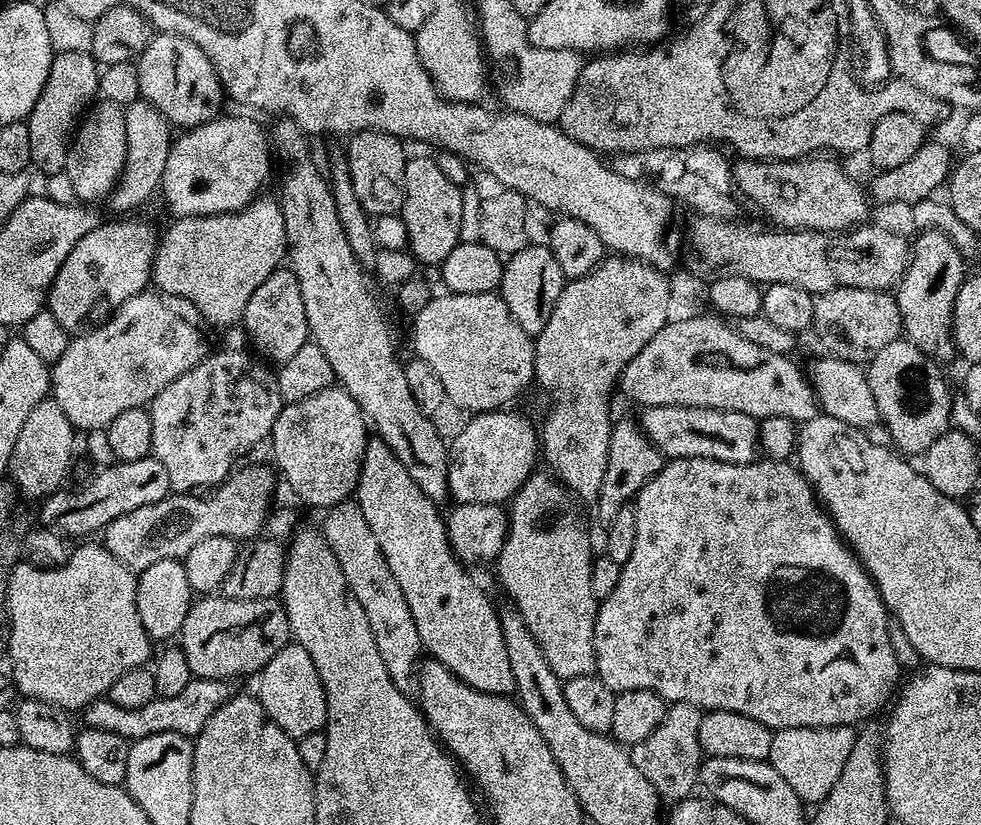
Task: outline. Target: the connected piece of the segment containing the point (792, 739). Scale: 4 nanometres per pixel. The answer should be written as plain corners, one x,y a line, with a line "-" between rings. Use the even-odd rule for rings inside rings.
851,724
833,728
777,728
772,734
767,761
786,778
790,790
805,805
816,806
838,782
838,774
842,774
842,766
846,766
846,758
854,750
856,734
857,729

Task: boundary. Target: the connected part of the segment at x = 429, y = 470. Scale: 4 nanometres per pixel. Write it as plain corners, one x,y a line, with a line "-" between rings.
277,119
277,124
270,128
270,143
277,161
285,164
284,181
280,184
278,199
282,218
286,226
286,256
290,261
290,269
297,276
298,287
302,294
302,303
306,310
306,322
311,343
317,344
330,361
330,370
334,370
339,387
345,388
358,402
365,417
374,429
375,435
394,450
398,462
406,466
406,474
418,482
418,490
426,494
426,498
437,502
447,501
448,494
448,448
446,440
440,437
436,424
420,409
412,388
408,385
408,376
396,357
396,344
392,341
392,332
388,329
388,320
364,277
365,265
354,258
354,250
350,250
350,242
346,242
346,230
342,230
342,222
338,218
338,206
334,202
332,185
322,173
316,169
312,161
312,152
308,149
309,133
302,131
293,120

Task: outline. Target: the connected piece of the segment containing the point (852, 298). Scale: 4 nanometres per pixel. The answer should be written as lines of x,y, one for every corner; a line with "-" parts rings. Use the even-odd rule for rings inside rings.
835,288
819,293
815,302
811,331
816,332
817,338
828,347
825,349
840,360
867,365
878,354
878,350
883,350
890,346
890,342
901,339
904,320
891,291

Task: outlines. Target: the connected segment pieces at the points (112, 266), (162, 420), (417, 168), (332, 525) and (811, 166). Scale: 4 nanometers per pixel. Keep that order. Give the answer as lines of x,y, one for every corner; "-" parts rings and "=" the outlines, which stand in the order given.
112,218
109,224
108,221
101,222
74,246
62,262
48,292
46,308
70,334
91,332
107,322
110,315
108,304
125,304
149,287
158,232
146,221
132,219
136,218
=
224,348
221,352
209,351
199,364
195,364
190,370
186,370
186,374
182,374
178,378
174,378
174,382
170,382
170,386
166,386
160,393
152,399
151,404
147,405
150,414
150,442
152,443
151,455
156,457
158,462
162,462
162,467
166,469
166,475
170,477
170,486
172,492
176,494
190,494
194,490
194,486
207,485
210,489
224,483
233,471
235,462
239,456
244,456
251,450
255,444
260,444
269,439
272,434
272,427
278,418
278,414
284,409
285,400
280,396
280,387
276,381
273,369
268,369
266,365
259,364
255,355
247,356
244,352
239,352
236,348
=
408,156
406,178
404,179
404,204
398,213
404,219
408,235
407,251
416,257
421,265
443,264
446,254
460,243
462,230
462,188
450,182
438,167
438,162
429,156
=
347,500
335,504
334,507
325,511
321,535
331,549
335,557
343,566
343,573
346,576
348,589
358,599
358,604
366,613
366,620
370,623
371,633
378,645
378,654
390,673
390,678
399,688
407,689
409,682
414,678
414,671
421,655
422,645
418,638
418,628
414,618
410,614
410,606
382,555
382,550
375,541
370,526
363,517
361,508
354,500
=
813,154
803,160
749,160
740,158
732,165
732,179
734,188
741,197
745,196
752,204
757,204
770,219
773,225
784,230
795,230
797,228
809,228
815,232
843,232
855,228
867,221
868,204
870,196
864,192
844,173
844,168
839,164
841,161
827,160
824,154

